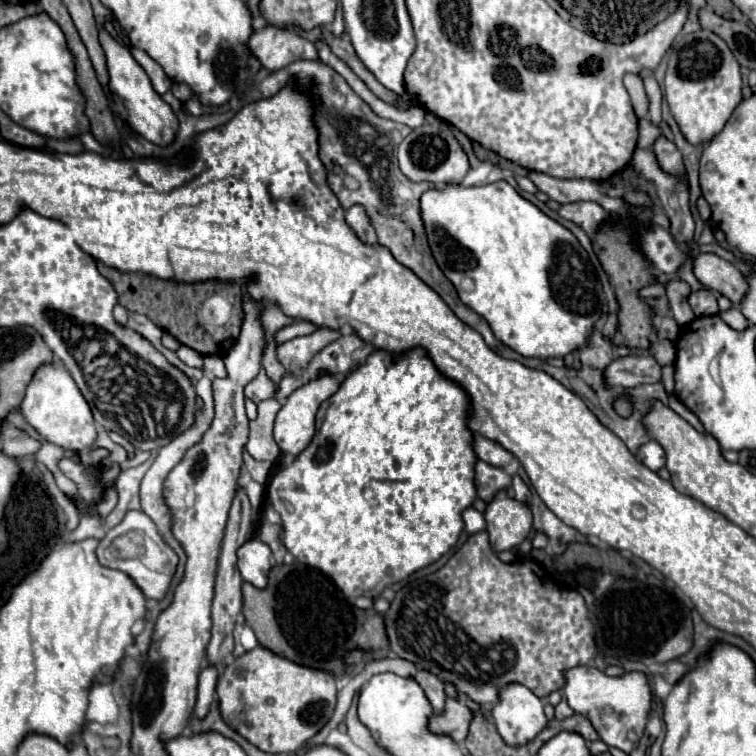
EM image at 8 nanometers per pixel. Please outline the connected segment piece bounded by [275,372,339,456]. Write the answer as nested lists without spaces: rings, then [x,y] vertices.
[[[319,374],[317,380],[307,382],[305,386],[297,388],[285,402],[285,406],[279,410],[277,420],[275,420],[275,442],[281,448],[283,454],[289,456],[299,456],[311,442],[313,434],[315,434],[315,414],[321,406],[323,400],[327,400],[329,396],[333,396],[333,392],[337,392],[339,388],[339,380],[329,376],[329,374]]]

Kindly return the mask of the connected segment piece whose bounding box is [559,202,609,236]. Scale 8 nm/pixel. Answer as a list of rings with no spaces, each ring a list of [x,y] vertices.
[[[597,202],[565,204],[565,210],[559,210],[559,214],[561,214],[561,218],[579,224],[587,232],[587,236],[593,236],[595,230],[599,228],[599,224],[603,224],[605,218],[609,216]]]

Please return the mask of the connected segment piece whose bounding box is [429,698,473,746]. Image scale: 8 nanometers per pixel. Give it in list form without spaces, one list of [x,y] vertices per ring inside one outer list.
[[[449,698],[445,702],[443,712],[441,714],[437,712],[429,718],[429,732],[439,734],[439,736],[449,736],[453,742],[463,746],[463,740],[467,736],[467,728],[469,728],[471,718],[473,718],[473,714],[467,706]]]

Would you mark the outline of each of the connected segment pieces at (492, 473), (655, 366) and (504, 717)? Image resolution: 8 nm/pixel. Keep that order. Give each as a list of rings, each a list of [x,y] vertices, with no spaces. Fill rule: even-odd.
[[[477,462],[475,486],[477,486],[477,494],[483,502],[489,504],[489,500],[493,500],[493,496],[497,496],[497,492],[509,490],[509,480],[511,480],[511,476],[505,474],[501,468],[485,464],[485,462]]]
[[[629,354],[615,358],[603,372],[605,388],[633,388],[639,384],[661,382],[661,364],[653,354]]]
[[[509,684],[501,690],[501,700],[493,706],[497,732],[509,746],[529,744],[545,728],[543,702],[525,686]]]

